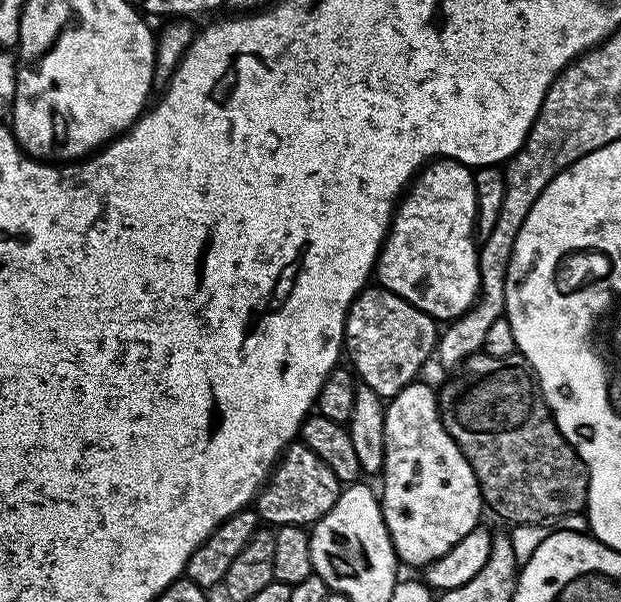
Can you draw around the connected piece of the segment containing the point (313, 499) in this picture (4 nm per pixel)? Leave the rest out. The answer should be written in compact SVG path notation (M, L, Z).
M294 443L285 448L276 465L273 466L266 482L261 486L256 498L255 508L258 518L266 526L280 527L282 525L300 525L309 527L320 517L327 515L327 511L338 508L343 492L343 483L311 451L311 447Z

